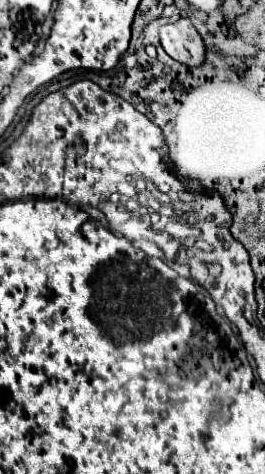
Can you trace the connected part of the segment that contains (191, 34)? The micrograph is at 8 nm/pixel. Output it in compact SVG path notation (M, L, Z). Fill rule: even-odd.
M180 18L160 28L162 48L174 60L186 66L198 66L204 62L204 44L190 18Z

